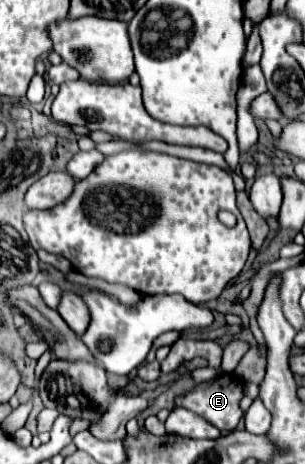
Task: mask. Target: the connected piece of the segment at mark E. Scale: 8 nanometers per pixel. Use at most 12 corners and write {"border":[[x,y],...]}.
{"border":[[223,374],[197,384],[175,406],[221,432],[243,418],[243,380]]}

